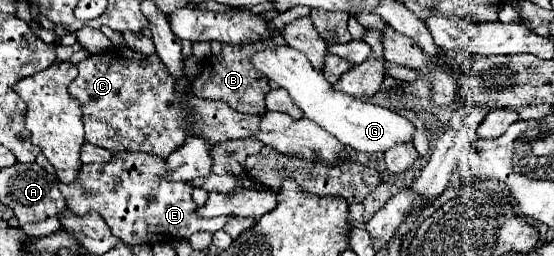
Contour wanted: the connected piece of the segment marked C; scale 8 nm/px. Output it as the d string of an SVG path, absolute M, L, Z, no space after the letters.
M129 47L109 49L99 55L89 55L85 61L77 63L77 77L69 85L69 93L77 97L83 109L83 123L85 123L85 141L105 147L111 153L115 151L143 151L149 155L159 155L167 159L173 151L177 151L187 135L201 135L207 137L211 145L227 141L227 139L245 139L251 137L259 129L259 115L243 115L233 111L227 103L221 101L207 101L199 97L191 97L187 105L183 105L183 95L177 93L175 77L163 67L159 55L143 55Z

